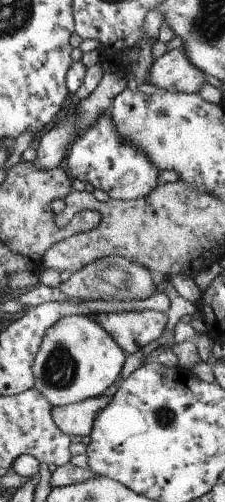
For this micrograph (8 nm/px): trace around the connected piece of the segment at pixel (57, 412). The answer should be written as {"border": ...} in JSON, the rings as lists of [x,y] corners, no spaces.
{"border":[[[109,397],[85,399],[65,406],[52,406],[51,418],[64,435],[89,435],[94,414],[104,404],[107,404]]]}

